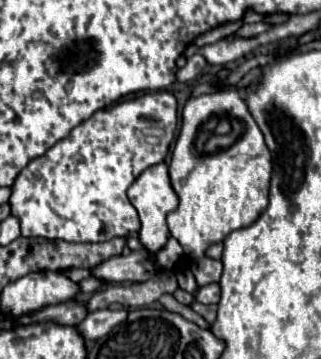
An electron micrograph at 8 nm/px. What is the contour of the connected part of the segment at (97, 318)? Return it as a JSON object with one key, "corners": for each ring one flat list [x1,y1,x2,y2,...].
{"corners":[[126,309,94,311,94,313,88,313,88,317,84,317,84,321,80,321,80,325,76,325,76,329,84,339,98,339,98,337,104,337,120,321,124,321,126,315,128,315]]}

